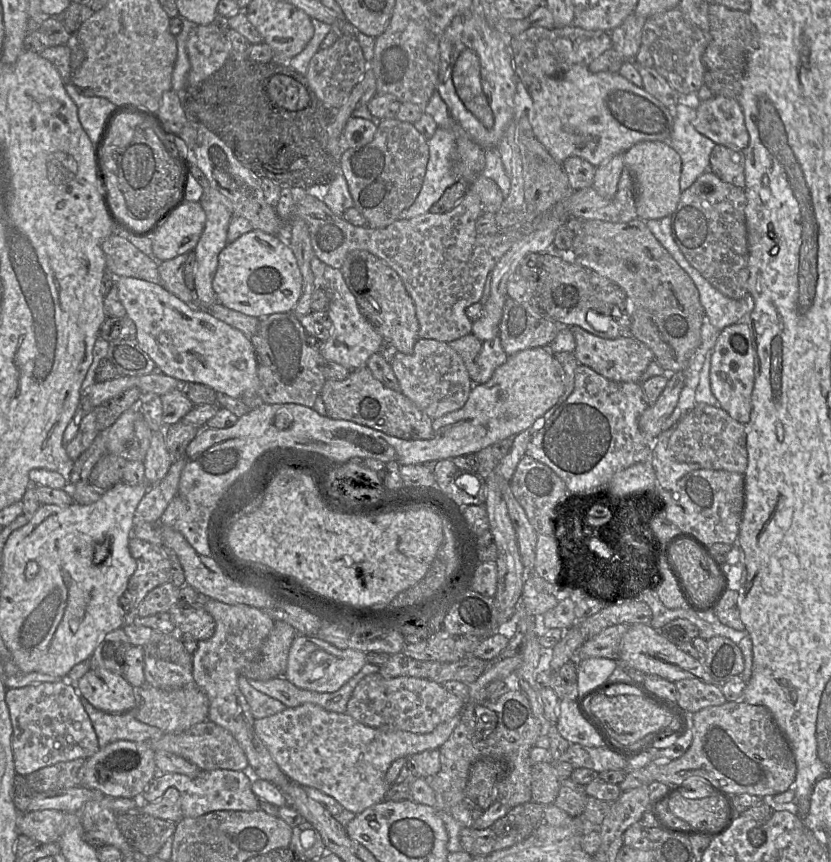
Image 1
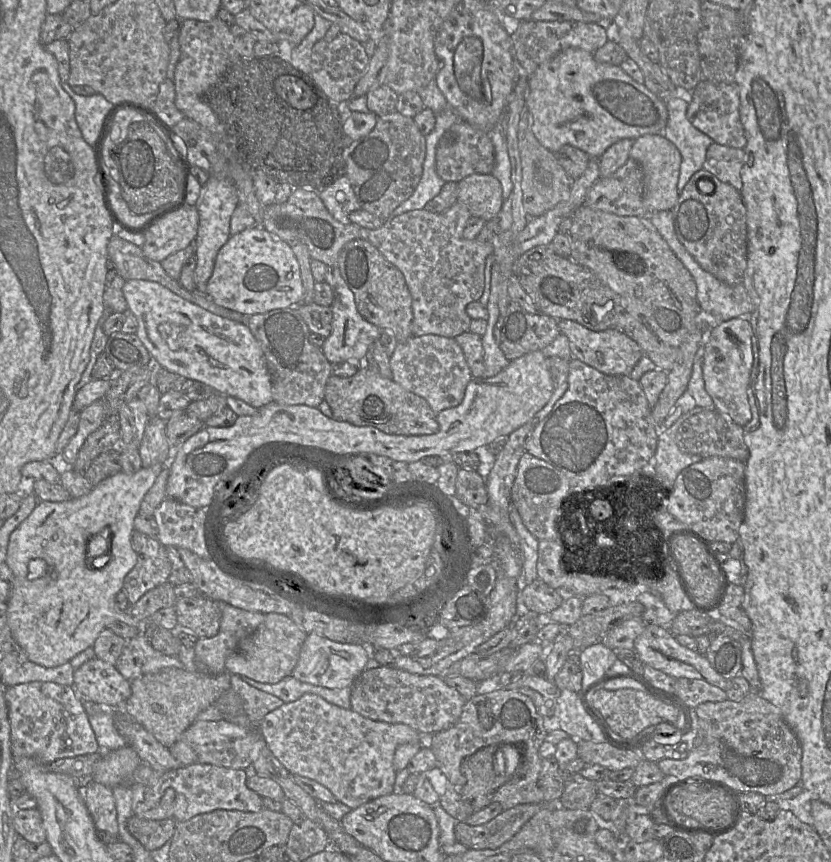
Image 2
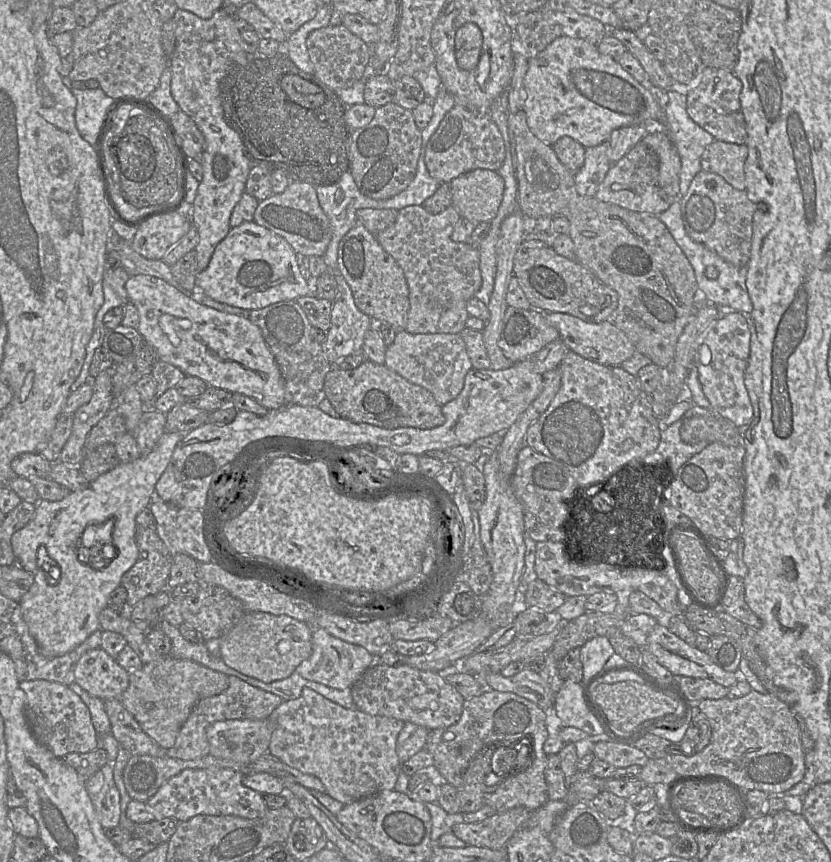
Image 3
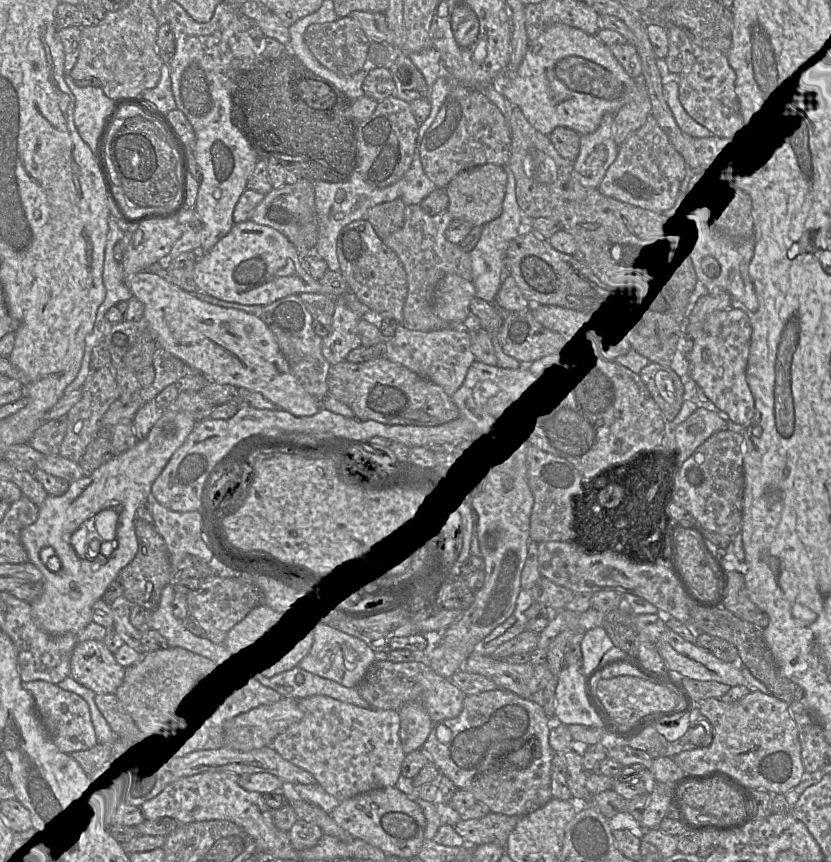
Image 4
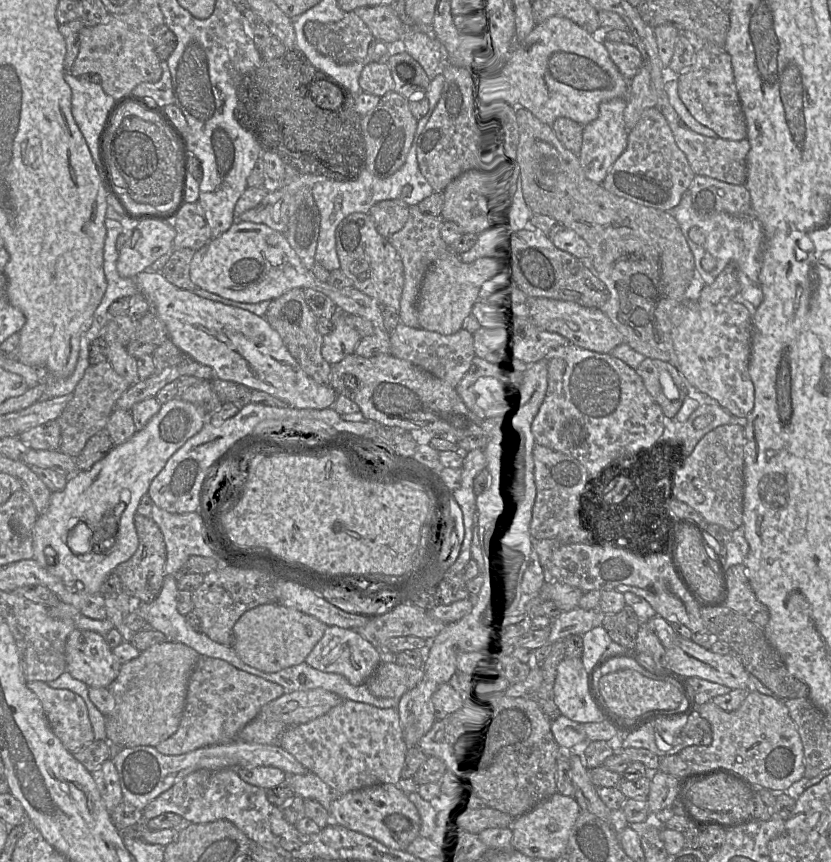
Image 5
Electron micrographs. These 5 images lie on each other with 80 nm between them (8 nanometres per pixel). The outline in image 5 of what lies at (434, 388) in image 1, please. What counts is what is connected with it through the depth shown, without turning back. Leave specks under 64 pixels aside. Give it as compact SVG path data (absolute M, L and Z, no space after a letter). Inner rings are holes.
M401 321L390 334L390 354L411 362L452 387L457 387L476 356L473 334L465 328L451 335L442 335L423 328L409 327Z

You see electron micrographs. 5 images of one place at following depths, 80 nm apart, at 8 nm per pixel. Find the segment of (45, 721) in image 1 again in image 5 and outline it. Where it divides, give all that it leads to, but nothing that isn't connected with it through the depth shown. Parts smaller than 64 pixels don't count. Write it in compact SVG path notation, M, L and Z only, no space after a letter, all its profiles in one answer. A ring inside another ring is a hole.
M43 681L27 682L39 698L51 730L65 749L74 753L94 741L86 704L68 689L55 689Z

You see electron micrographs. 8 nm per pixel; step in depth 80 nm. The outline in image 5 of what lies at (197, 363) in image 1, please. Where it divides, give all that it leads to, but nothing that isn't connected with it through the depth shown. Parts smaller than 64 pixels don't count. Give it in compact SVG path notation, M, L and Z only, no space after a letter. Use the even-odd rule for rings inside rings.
M157 271L140 272L134 279L138 292L148 299L164 322L172 342L199 363L212 368L215 378L264 391L299 409L325 409L336 399L338 394L330 385L316 383L302 370L265 317L181 289Z

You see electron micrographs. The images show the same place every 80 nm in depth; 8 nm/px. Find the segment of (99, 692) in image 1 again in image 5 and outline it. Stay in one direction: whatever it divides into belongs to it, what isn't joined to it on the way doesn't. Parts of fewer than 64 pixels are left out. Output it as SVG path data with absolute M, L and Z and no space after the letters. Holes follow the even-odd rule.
M75 628L65 647L67 671L88 687L109 688L121 663L101 634Z

